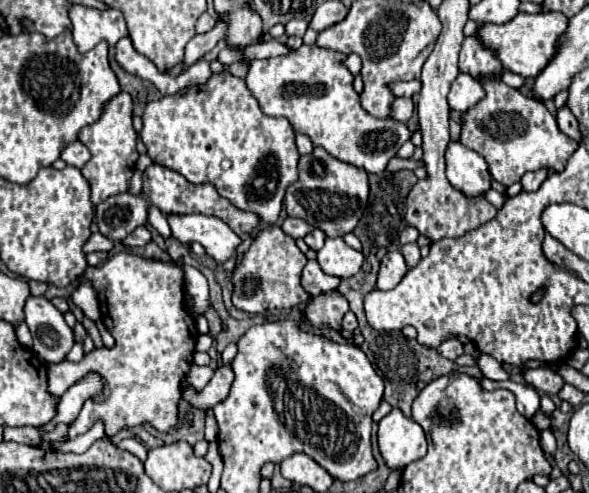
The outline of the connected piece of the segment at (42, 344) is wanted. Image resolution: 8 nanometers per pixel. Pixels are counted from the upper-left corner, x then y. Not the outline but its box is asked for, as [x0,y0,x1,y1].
[25,296,75,362]

